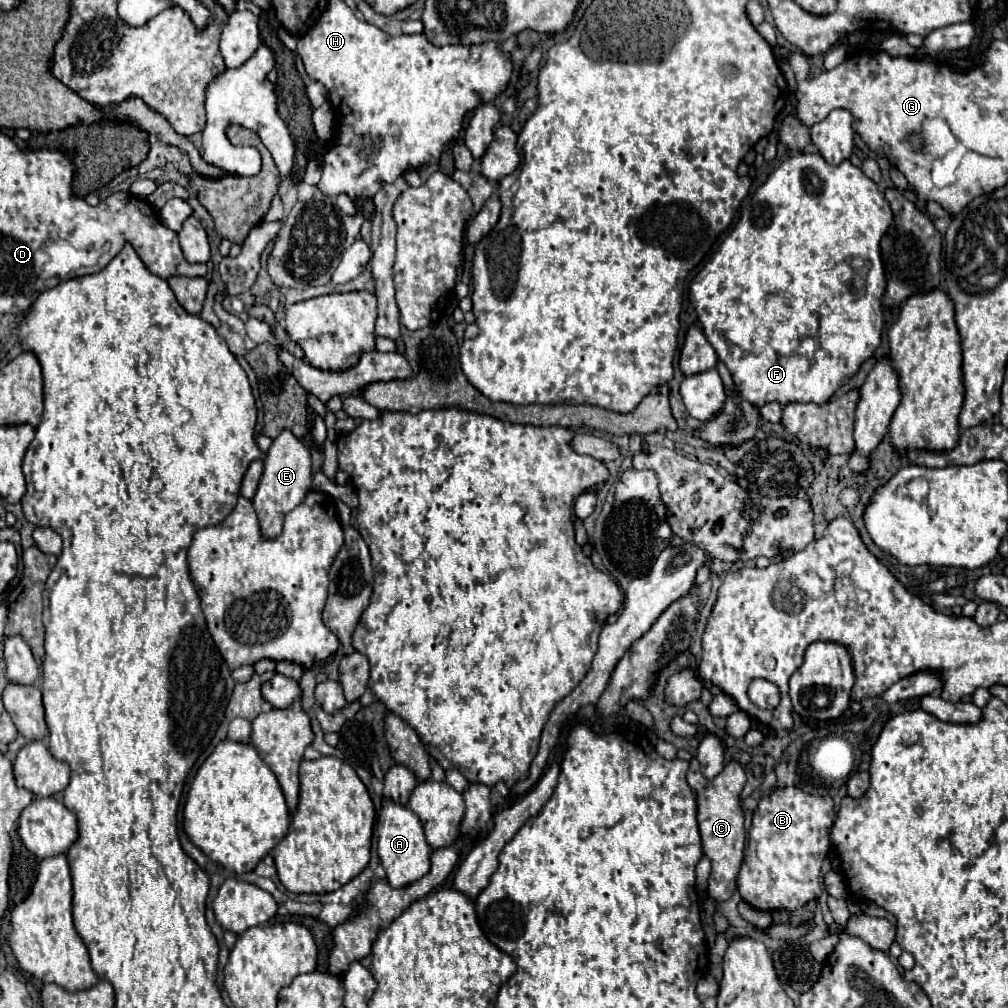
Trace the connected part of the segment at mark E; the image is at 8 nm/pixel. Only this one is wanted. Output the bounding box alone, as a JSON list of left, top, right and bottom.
[253,430,311,540]

